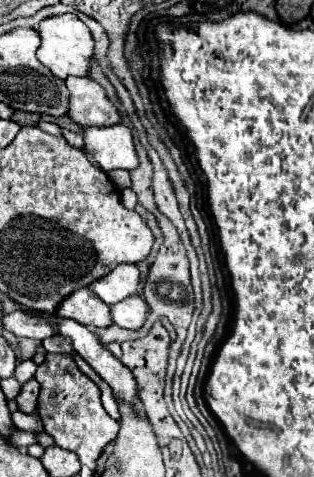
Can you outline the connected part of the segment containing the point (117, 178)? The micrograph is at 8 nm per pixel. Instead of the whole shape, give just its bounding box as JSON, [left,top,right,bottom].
[108,171,130,189]

